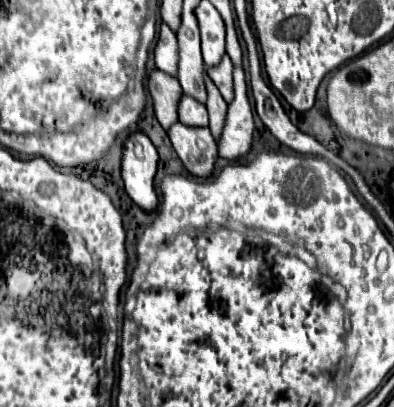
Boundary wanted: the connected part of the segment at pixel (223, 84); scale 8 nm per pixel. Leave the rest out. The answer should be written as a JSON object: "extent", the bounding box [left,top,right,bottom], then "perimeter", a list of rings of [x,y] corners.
{"extent":[208,56,234,104],"perimeter":[[[228,56],[222,58],[222,64],[220,64],[220,66],[208,70],[210,80],[216,84],[216,88],[220,90],[222,98],[224,98],[228,104],[232,102],[232,96],[234,96],[234,88],[232,88],[232,70],[234,70],[234,66],[232,66],[232,62],[230,62]]]}

